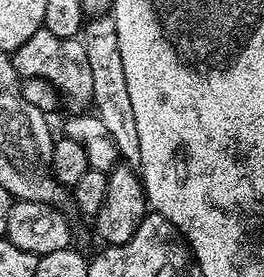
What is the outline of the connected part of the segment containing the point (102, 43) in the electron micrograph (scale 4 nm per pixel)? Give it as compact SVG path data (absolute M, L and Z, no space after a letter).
M93 19L84 26L85 50L91 63L93 80L92 108L98 119L111 131L115 145L120 153L120 160L130 169L140 170L139 131L135 128L135 111L131 111L131 95L127 95L127 83L123 75L123 59L119 55L119 39L112 19Z

